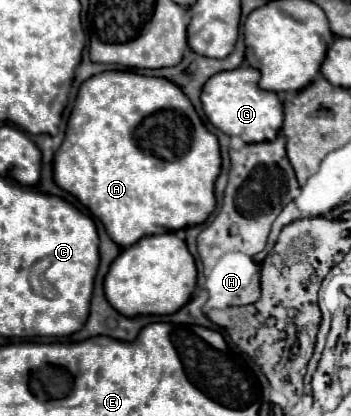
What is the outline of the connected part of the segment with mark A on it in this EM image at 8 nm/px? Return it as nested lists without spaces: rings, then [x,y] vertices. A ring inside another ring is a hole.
[[[101,72],[97,76],[91,76],[89,80],[85,80],[77,92],[69,122],[67,122],[67,130],[65,130],[65,138],[61,148],[55,152],[53,158],[53,180],[59,188],[63,188],[65,192],[69,192],[71,196],[75,196],[83,206],[89,208],[89,212],[93,216],[97,216],[107,234],[111,236],[111,240],[115,244],[119,244],[121,248],[127,248],[131,244],[135,244],[139,238],[143,236],[151,236],[151,234],[163,234],[163,232],[175,232],[181,228],[189,228],[195,224],[201,224],[207,220],[207,216],[213,212],[215,208],[215,180],[221,172],[221,152],[219,152],[219,142],[217,136],[211,134],[201,118],[197,116],[193,104],[189,102],[189,98],[179,90],[179,86],[175,86],[173,82],[169,82],[167,78],[155,78],[155,76],[139,76],[135,72]]]

